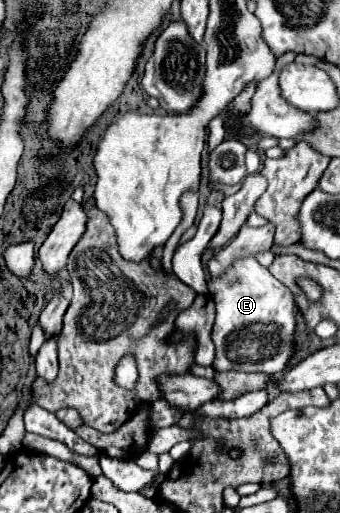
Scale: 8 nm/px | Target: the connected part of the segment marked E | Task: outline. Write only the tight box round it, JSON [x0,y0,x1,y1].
[207,258,297,374]

